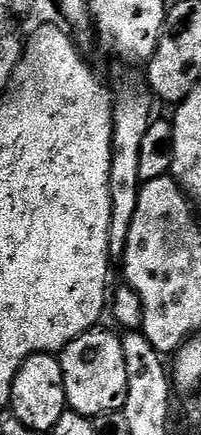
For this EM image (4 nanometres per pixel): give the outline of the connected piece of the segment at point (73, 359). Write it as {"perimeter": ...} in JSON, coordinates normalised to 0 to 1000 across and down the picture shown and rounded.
{"perimeter":[[[517,752],[448,756],[363,779],[308,805],[294,839],[313,848],[313,887],[338,943],[413,959],[478,963],[532,949],[587,949],[632,915],[632,846],[612,777],[582,763],[547,766]]]}

